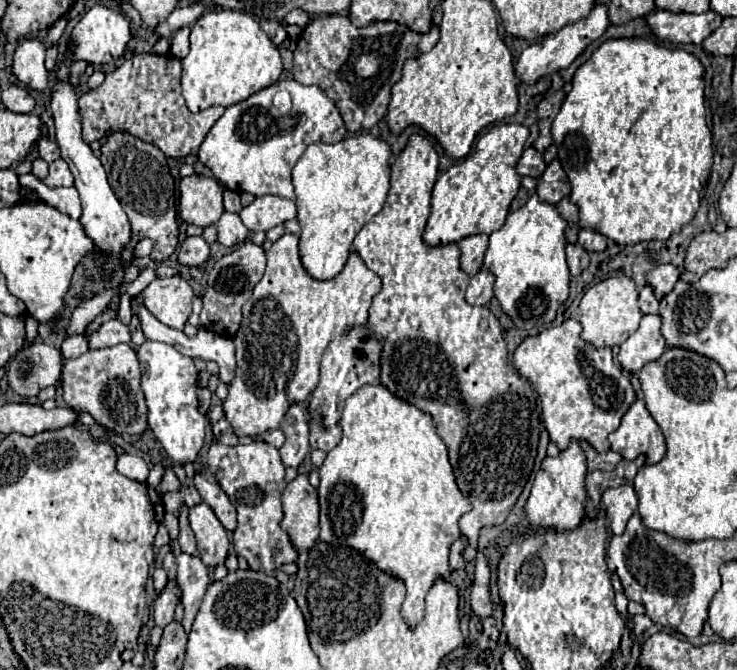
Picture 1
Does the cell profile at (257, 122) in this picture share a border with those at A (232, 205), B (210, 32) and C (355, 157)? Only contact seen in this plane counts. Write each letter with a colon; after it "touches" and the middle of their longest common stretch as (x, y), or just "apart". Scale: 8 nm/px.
A: touches (231, 189)
B: touches (251, 94)
C: touches (303, 153)

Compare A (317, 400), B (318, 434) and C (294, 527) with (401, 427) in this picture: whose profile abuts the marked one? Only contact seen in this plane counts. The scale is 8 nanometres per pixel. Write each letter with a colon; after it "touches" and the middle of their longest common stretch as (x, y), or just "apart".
A: touches (352, 395)
B: touches (339, 440)
C: touches (318, 514)

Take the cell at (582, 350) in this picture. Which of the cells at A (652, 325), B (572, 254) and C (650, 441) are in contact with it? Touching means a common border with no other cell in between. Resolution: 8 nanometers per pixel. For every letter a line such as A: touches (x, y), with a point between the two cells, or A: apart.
A: touches (624, 369)
B: apart
C: touches (618, 425)

